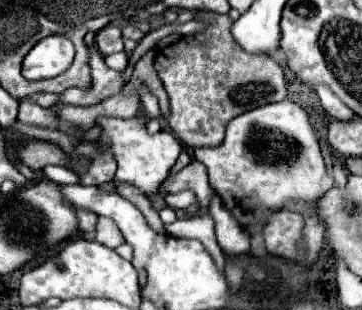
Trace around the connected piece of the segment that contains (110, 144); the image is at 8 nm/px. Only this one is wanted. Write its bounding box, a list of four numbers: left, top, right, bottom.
[96,116,182,196]

